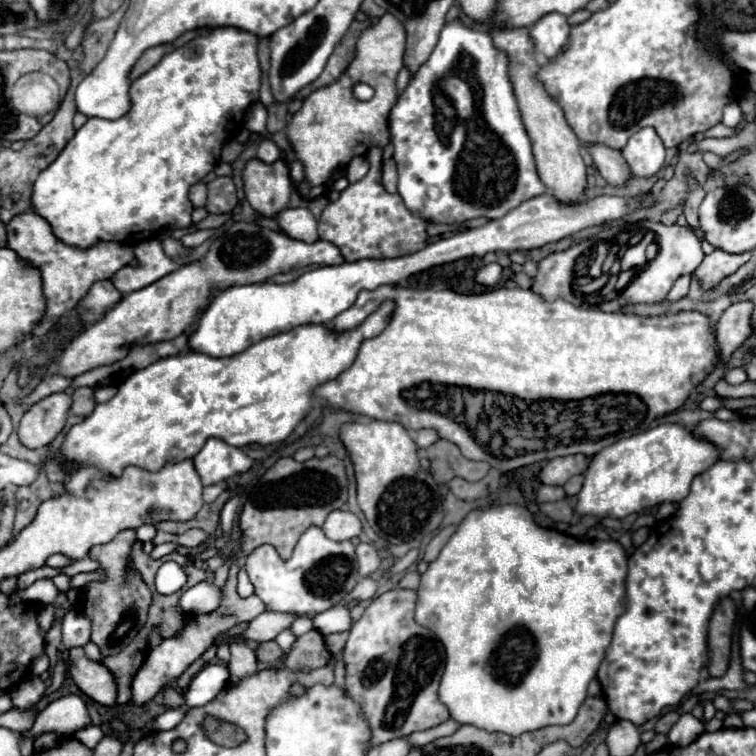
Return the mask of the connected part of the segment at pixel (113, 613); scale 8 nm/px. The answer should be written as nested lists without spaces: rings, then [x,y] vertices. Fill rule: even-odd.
[[[125,529],[125,531],[117,533],[113,541],[95,545],[93,549],[89,549],[89,557],[101,565],[107,579],[91,581],[83,587],[81,601],[85,605],[81,605],[81,609],[83,609],[83,615],[91,621],[91,641],[101,649],[101,653],[105,657],[119,653],[121,649],[125,649],[131,643],[131,639],[143,627],[143,623],[147,619],[147,609],[151,605],[149,587],[145,585],[145,581],[141,581],[141,575],[129,565],[131,547],[135,541],[137,541],[135,531]]]

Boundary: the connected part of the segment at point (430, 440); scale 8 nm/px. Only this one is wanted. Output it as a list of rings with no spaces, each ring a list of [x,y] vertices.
[[[419,429],[419,431],[415,433],[415,443],[417,443],[421,449],[433,445],[437,439],[439,439],[439,435],[437,435],[435,429]]]

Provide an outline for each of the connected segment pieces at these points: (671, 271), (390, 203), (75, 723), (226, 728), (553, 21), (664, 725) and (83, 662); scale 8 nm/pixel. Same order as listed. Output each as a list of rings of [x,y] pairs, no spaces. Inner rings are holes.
[[[653,223],[653,233],[655,233],[655,241],[659,243],[657,257],[651,263],[647,263],[647,269],[643,269],[637,277],[631,279],[627,289],[623,289],[613,301],[599,303],[597,309],[601,309],[601,311],[621,311],[625,305],[659,303],[659,301],[663,301],[667,297],[667,293],[673,287],[673,283],[677,281],[677,277],[681,277],[685,271],[695,271],[697,265],[703,261],[701,243],[695,237],[695,233],[689,231],[687,227],[681,227],[677,223],[673,223],[673,225]]]
[[[373,145],[367,153],[369,173],[341,191],[337,201],[329,201],[319,217],[319,239],[331,241],[339,247],[345,261],[359,259],[393,259],[405,257],[429,243],[427,223],[423,217],[415,217],[399,193],[387,193],[381,183],[383,147]]]
[[[65,695],[49,703],[35,719],[31,727],[31,737],[37,739],[43,733],[73,735],[91,725],[91,717],[85,701],[79,695]]]
[[[213,717],[205,719],[205,731],[215,743],[219,743],[223,747],[237,747],[237,745],[241,745],[241,741],[245,741],[243,729],[229,725],[229,723],[221,723]]]
[[[547,13],[545,17],[541,17],[541,21],[537,21],[537,25],[529,27],[529,37],[535,45],[535,51],[553,59],[563,49],[563,45],[567,43],[569,29],[571,27],[567,25],[565,15]]]
[[[669,711],[669,713],[661,715],[659,721],[655,723],[655,731],[657,731],[657,733],[667,733],[677,719],[679,719],[679,713],[677,713],[677,711]]]
[[[81,647],[69,649],[69,673],[75,685],[93,701],[101,705],[113,705],[117,697],[117,685],[109,669],[103,663],[87,659]]]

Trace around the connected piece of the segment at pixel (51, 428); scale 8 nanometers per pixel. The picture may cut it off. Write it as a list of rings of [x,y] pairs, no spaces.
[[[53,393],[35,403],[19,423],[19,441],[29,449],[47,447],[65,427],[69,407],[71,397],[65,393]]]

